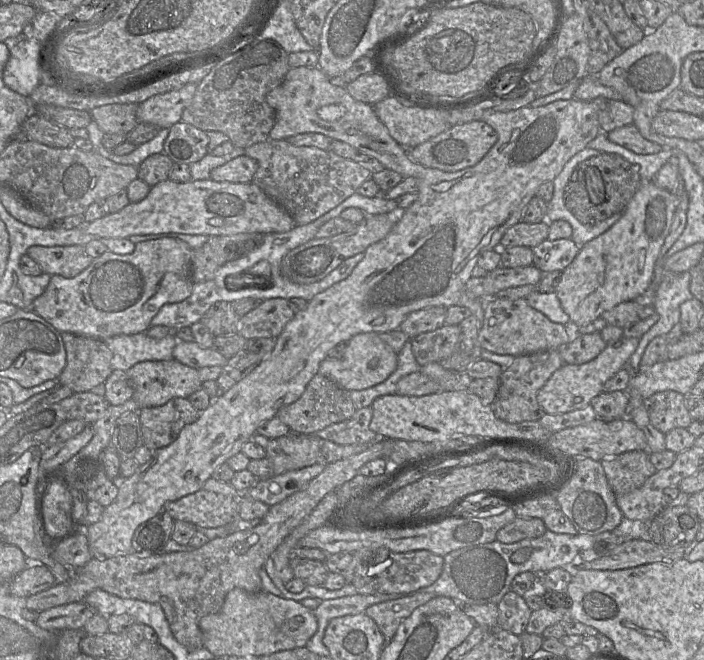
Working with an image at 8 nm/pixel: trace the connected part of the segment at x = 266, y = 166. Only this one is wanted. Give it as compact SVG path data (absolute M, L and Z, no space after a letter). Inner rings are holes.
M267 139L246 148L246 155L258 162L252 182L282 206L297 225L313 222L338 206L373 173L353 160L341 157L331 150L311 146L295 146L287 140Z

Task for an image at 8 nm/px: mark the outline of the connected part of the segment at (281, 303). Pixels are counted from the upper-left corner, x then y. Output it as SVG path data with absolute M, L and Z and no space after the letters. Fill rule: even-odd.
M284 298L264 300L241 317L239 333L247 340L255 338L277 338L286 324L295 316Z

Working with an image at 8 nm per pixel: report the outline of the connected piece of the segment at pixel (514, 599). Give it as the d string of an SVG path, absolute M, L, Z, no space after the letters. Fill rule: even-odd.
M513 591L506 593L497 604L498 628L517 636L525 632L532 611L524 598Z

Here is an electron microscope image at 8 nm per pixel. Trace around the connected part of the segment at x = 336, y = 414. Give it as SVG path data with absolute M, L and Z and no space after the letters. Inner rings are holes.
M318 372L308 383L301 397L280 408L277 416L290 428L291 432L313 435L327 426L350 419L356 411L357 408L351 400L349 391Z

